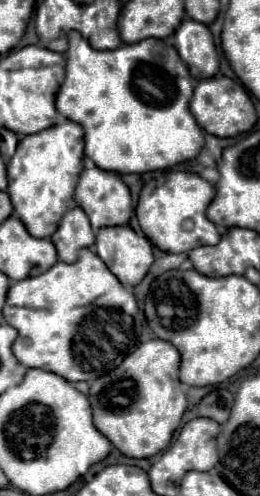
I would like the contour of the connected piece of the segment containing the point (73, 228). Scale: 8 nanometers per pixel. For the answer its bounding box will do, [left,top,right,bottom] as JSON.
[51,206,95,264]

